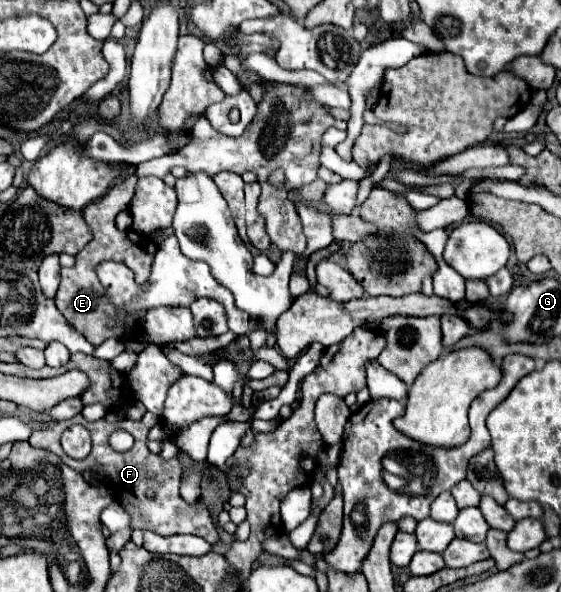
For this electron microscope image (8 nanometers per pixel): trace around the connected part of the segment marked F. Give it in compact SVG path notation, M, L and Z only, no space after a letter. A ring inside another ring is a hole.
M146 412L142 416L142 420L134 422L134 420L120 420L120 422L106 422L106 420L98 420L98 422L88 422L84 420L82 414L70 418L70 420L62 420L62 422L56 422L54 426L50 428L44 428L44 430L36 430L32 436L30 436L30 444L34 448L42 448L42 450L50 450L52 454L60 456L64 464L68 464L70 468L78 470L78 472L86 472L86 470L102 470L102 474L106 476L106 486L114 492L116 498L120 498L120 504L124 506L124 510L130 514L132 518L132 528L150 528L162 536L172 536L172 534L194 534L194 536L200 536L204 538L206 542L210 544L216 544L218 542L218 530L216 530L216 524L212 520L212 514L210 510L206 508L206 504L202 504L200 500L196 504L188 504L180 498L178 494L178 486L180 486L180 478L182 478L182 462L178 460L178 456L174 460L164 460L156 454L152 454L148 448L146 448L146 436L150 432L150 428L154 426L154 416L150 412ZM72 424L82 424L90 436L92 436L92 452L84 458L84 460L74 460L70 456L64 454L62 446L60 446L60 434L72 426ZM114 430L126 430L134 436L134 446L124 452L124 454L118 454L110 448L108 444L108 436L110 432ZM146 490L154 490L156 492L156 498L148 500L146 498Z

